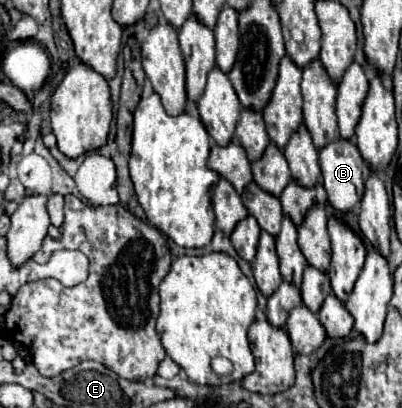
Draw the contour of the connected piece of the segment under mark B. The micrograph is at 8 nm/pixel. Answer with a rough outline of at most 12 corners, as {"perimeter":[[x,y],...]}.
{"perimeter":[[350,140],[320,150],[322,184],[338,212],[364,194],[366,162]]}

